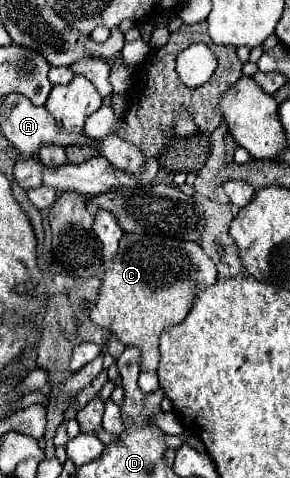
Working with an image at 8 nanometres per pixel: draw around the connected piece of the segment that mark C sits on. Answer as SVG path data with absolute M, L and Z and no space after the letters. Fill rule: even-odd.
M124 233L116 258L104 262L106 274L90 320L110 330L122 344L142 352L140 370L158 370L158 340L166 328L180 324L192 308L198 292L216 282L212 258L196 242L163 235Z

